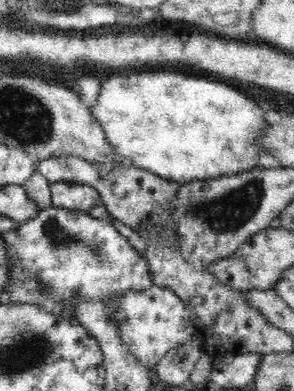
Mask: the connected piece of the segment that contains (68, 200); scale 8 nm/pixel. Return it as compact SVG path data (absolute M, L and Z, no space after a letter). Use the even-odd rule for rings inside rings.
M51 183L51 199L53 207L86 213L90 212L97 203L102 203L99 192L93 186L73 183Z

